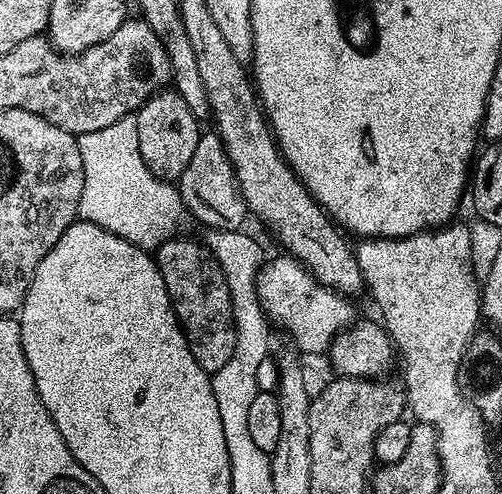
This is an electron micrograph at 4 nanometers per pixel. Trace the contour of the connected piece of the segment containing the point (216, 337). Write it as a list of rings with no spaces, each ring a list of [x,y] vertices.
[[[176,235],[159,246],[157,264],[161,279],[165,279],[165,287],[171,296],[171,304],[175,307],[175,318],[182,325],[183,334],[187,336],[187,342],[193,351],[193,359],[197,359],[197,363],[201,363],[201,367],[210,375],[221,371],[221,367],[225,367],[225,363],[229,363],[233,355],[233,303],[229,295],[229,283],[215,256],[202,240],[190,241],[183,236]]]

